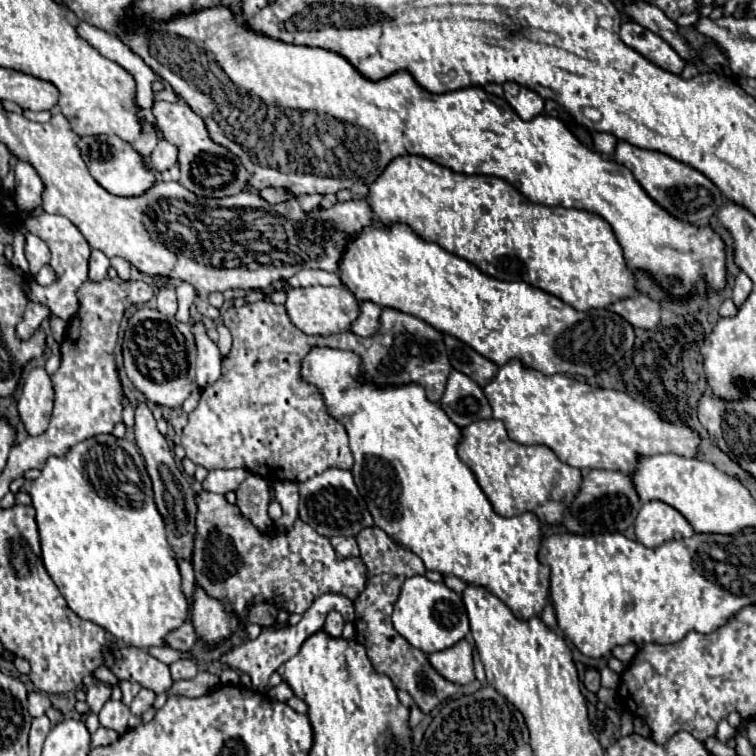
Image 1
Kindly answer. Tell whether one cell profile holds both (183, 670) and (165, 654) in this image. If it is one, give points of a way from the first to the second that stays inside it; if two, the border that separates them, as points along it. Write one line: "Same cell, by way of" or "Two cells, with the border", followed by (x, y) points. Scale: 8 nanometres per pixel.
Two cells, with the border (169, 665), (173, 664), (174, 662), (176, 662), (176, 660), (179, 660), (180, 658), (192, 658)

